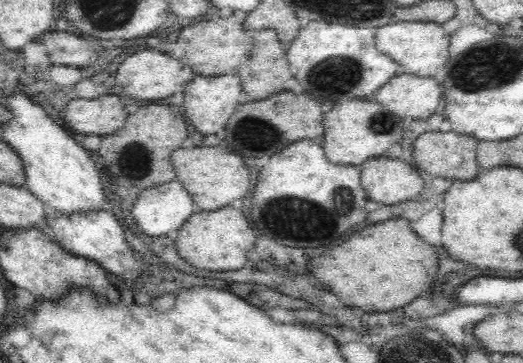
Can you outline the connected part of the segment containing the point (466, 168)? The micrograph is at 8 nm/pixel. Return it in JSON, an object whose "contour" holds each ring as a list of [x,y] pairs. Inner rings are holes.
{"contour":[[[432,131],[420,134],[412,144],[412,156],[414,166],[418,171],[430,176],[441,176],[442,178],[454,178],[467,180],[476,178],[478,174],[478,163],[476,162],[476,150],[479,140],[477,138],[456,134],[454,131]]]}

